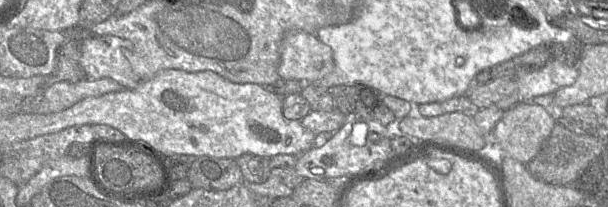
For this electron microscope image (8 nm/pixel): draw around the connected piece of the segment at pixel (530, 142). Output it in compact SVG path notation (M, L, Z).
M532 101L520 102L507 110L497 122L493 129L493 139L503 151L503 155L526 164L540 152L556 122L545 107Z

